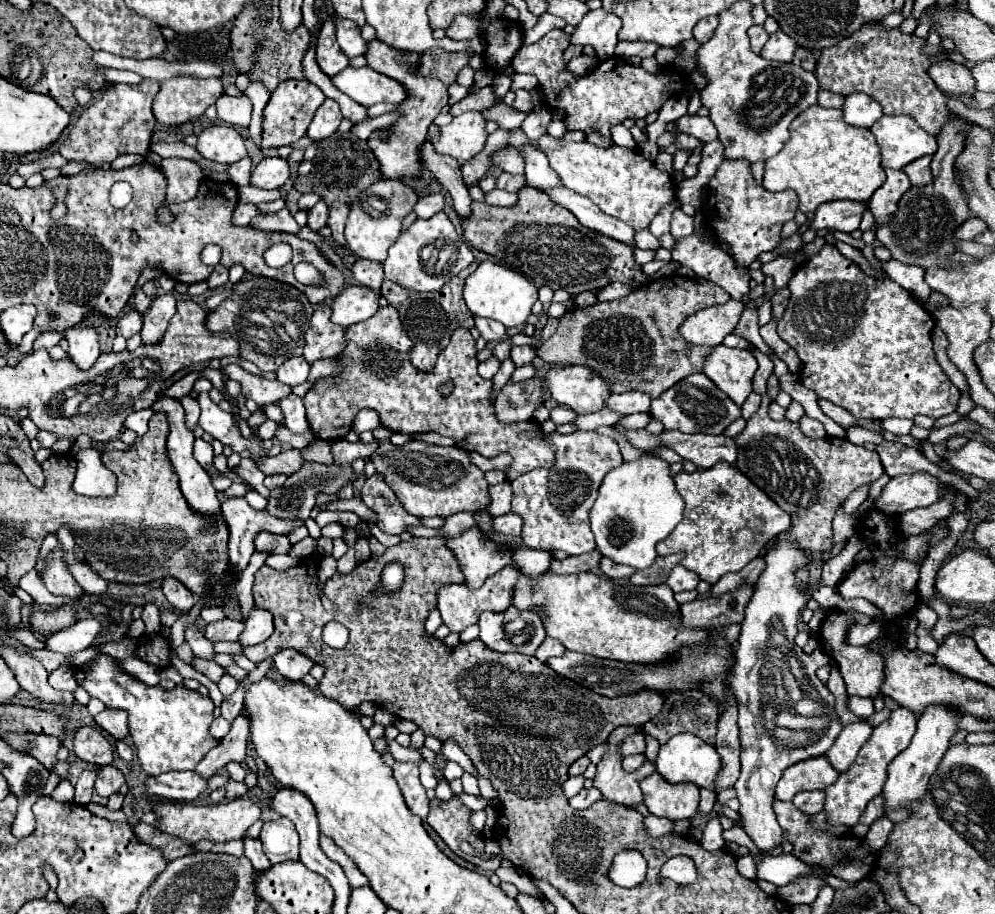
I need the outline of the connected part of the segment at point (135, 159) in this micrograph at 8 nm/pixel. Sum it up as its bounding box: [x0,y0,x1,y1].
[112,154,144,169]

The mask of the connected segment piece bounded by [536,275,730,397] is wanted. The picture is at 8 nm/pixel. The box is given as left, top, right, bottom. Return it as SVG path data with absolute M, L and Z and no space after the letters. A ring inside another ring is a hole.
M676 275L676 281L672 277L660 277L622 299L596 303L586 309L572 307L572 311L560 317L556 333L542 343L536 355L546 363L588 365L606 379L612 393L638 389L650 397L658 397L684 377L702 373L702 365L712 349L686 345L678 333L682 321L704 307L726 301L730 301L730 295L712 281L682 275ZM668 353L676 353L678 357L668 361Z

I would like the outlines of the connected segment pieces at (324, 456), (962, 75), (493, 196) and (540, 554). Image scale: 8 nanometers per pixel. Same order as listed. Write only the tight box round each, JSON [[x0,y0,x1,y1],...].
[[302,439,333,465],[928,59,974,93],[486,189,516,207],[508,545,552,577]]

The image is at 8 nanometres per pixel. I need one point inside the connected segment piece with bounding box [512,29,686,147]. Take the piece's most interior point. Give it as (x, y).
(615, 90)

